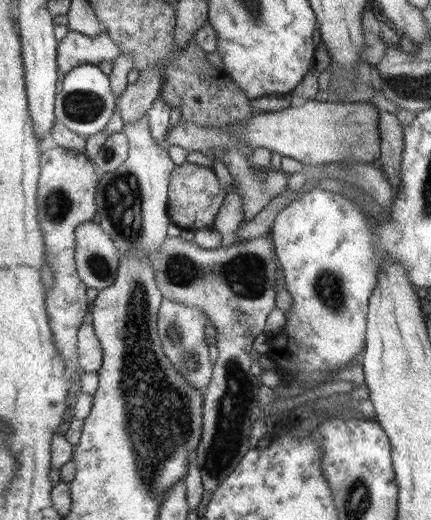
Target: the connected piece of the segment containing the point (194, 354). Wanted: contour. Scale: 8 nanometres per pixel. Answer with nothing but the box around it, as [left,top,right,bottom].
[158,298,213,391]

